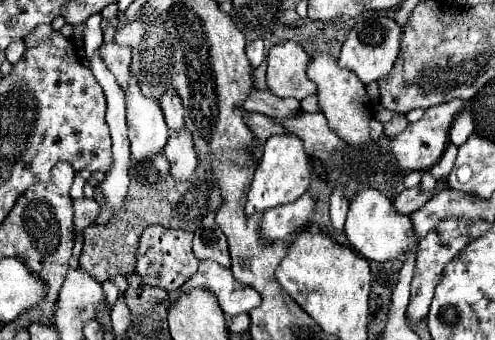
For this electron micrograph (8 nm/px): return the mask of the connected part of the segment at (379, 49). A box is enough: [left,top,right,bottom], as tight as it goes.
[338,16,402,84]

